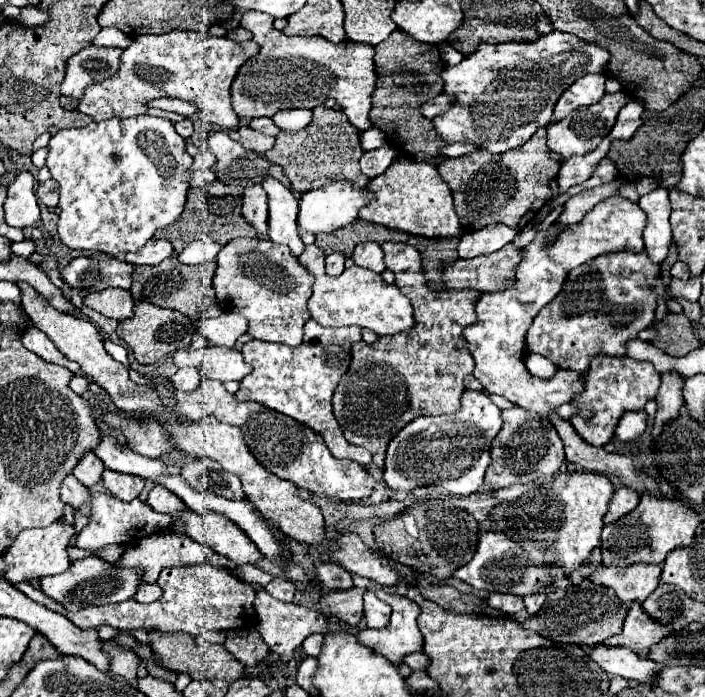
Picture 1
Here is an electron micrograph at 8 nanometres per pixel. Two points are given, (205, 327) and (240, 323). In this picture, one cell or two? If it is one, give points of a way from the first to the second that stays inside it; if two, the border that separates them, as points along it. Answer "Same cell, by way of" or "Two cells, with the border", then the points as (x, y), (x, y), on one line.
Same cell, by way of (222, 326)

